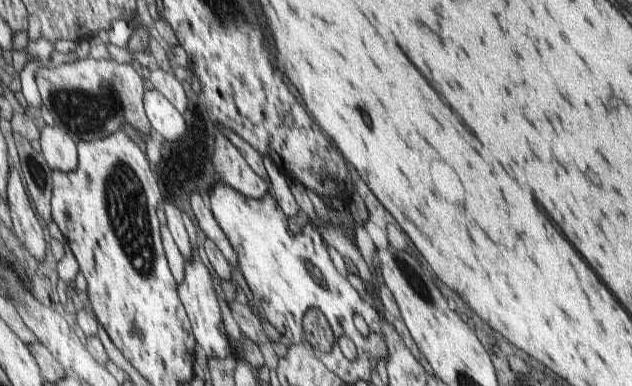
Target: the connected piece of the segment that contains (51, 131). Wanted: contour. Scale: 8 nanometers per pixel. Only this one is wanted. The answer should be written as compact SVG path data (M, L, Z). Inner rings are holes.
M49 125L40 139L42 149L54 171L75 172L81 164L79 143L58 125Z

